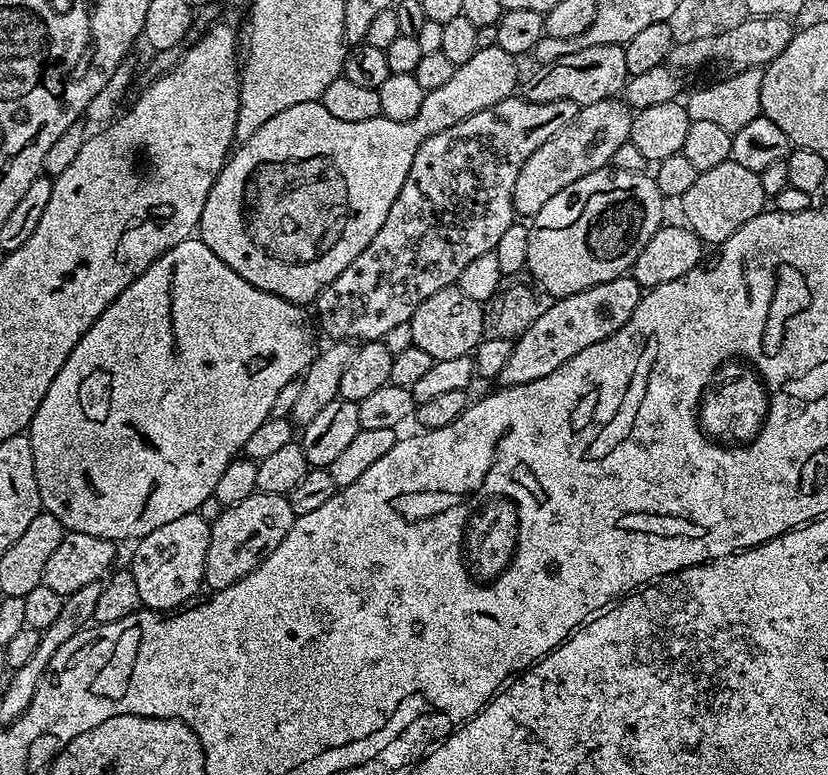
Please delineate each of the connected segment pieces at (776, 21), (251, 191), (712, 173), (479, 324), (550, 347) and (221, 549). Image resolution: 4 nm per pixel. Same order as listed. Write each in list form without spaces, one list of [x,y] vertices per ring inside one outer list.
[[[752,16],[745,18],[741,24],[734,29],[726,30],[724,33],[714,34],[712,37],[695,38],[694,41],[673,43],[667,63],[675,71],[681,74],[696,72],[707,64],[733,64],[733,69],[742,68],[764,68],[786,46],[790,46],[794,35],[793,21],[786,16]]]
[[[497,44],[489,48],[479,48],[474,54],[474,58],[470,58],[470,62],[457,64],[454,78],[450,78],[450,82],[446,82],[446,86],[438,86],[438,90],[434,93],[436,124],[428,117],[428,114],[421,114],[412,122],[394,122],[381,115],[366,122],[341,122],[339,118],[334,118],[334,114],[329,114],[320,103],[314,100],[302,102],[298,106],[290,106],[290,110],[282,110],[282,114],[274,114],[274,118],[270,118],[270,122],[266,122],[266,126],[259,128],[249,140],[243,141],[224,163],[224,169],[218,174],[218,178],[206,198],[206,206],[202,208],[198,238],[206,246],[210,246],[210,250],[214,250],[214,254],[218,254],[218,258],[222,258],[222,262],[226,262],[226,266],[230,266],[230,270],[234,270],[242,278],[246,278],[246,282],[250,282],[250,286],[258,286],[258,290],[266,290],[292,304],[311,305],[320,295],[320,291],[326,285],[332,284],[334,278],[338,278],[338,274],[342,274],[342,270],[346,270],[346,266],[350,266],[350,262],[354,262],[354,258],[358,258],[358,254],[362,254],[362,250],[366,250],[366,246],[370,246],[370,242],[374,242],[374,234],[378,234],[378,230],[382,230],[382,222],[386,222],[386,214],[390,214],[390,206],[394,206],[394,198],[398,198],[398,190],[402,190],[402,182],[406,182],[406,174],[414,162],[414,154],[418,154],[421,142],[426,137],[433,136],[437,131],[441,132],[462,122],[478,110],[486,110],[498,102],[502,102],[507,96],[513,95],[522,80],[522,72],[520,76],[520,68],[516,64],[519,64],[517,57],[506,54],[506,50],[502,50]]]
[[[727,160],[722,166],[713,166],[710,170],[697,175],[694,186],[686,190],[686,194],[679,197],[678,204],[684,211],[683,223],[692,229],[705,245],[718,246],[734,234],[750,218],[765,211],[766,197],[762,190],[760,173],[754,170],[746,170],[746,166],[738,166],[738,162]]]
[[[455,286],[430,294],[430,298],[414,310],[407,324],[412,335],[412,347],[426,350],[432,361],[472,356],[481,340],[485,339],[483,303],[462,294],[462,290]]]
[[[625,274],[578,294],[553,299],[550,310],[546,310],[546,314],[542,314],[542,318],[538,318],[530,330],[516,337],[510,358],[500,371],[499,383],[509,388],[546,378],[546,374],[554,374],[558,366],[574,358],[574,354],[582,354],[586,346],[594,346],[594,342],[602,342],[610,338],[610,334],[622,330],[622,326],[630,322],[630,314],[638,310],[641,295],[640,283]]]
[[[257,490],[242,502],[224,509],[217,520],[211,521],[210,550],[206,550],[204,584],[212,592],[222,590],[250,574],[271,554],[278,542],[290,534],[297,516],[287,496],[266,494]]]

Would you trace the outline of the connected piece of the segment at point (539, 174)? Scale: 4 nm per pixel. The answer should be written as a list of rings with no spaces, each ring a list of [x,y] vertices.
[[[613,98],[585,104],[577,111],[576,116],[558,134],[554,134],[520,167],[518,182],[514,182],[512,207],[517,217],[531,218],[558,194],[570,182],[578,182],[587,172],[611,165],[614,150],[618,146],[629,143],[632,134],[632,118],[634,112],[623,99]]]

